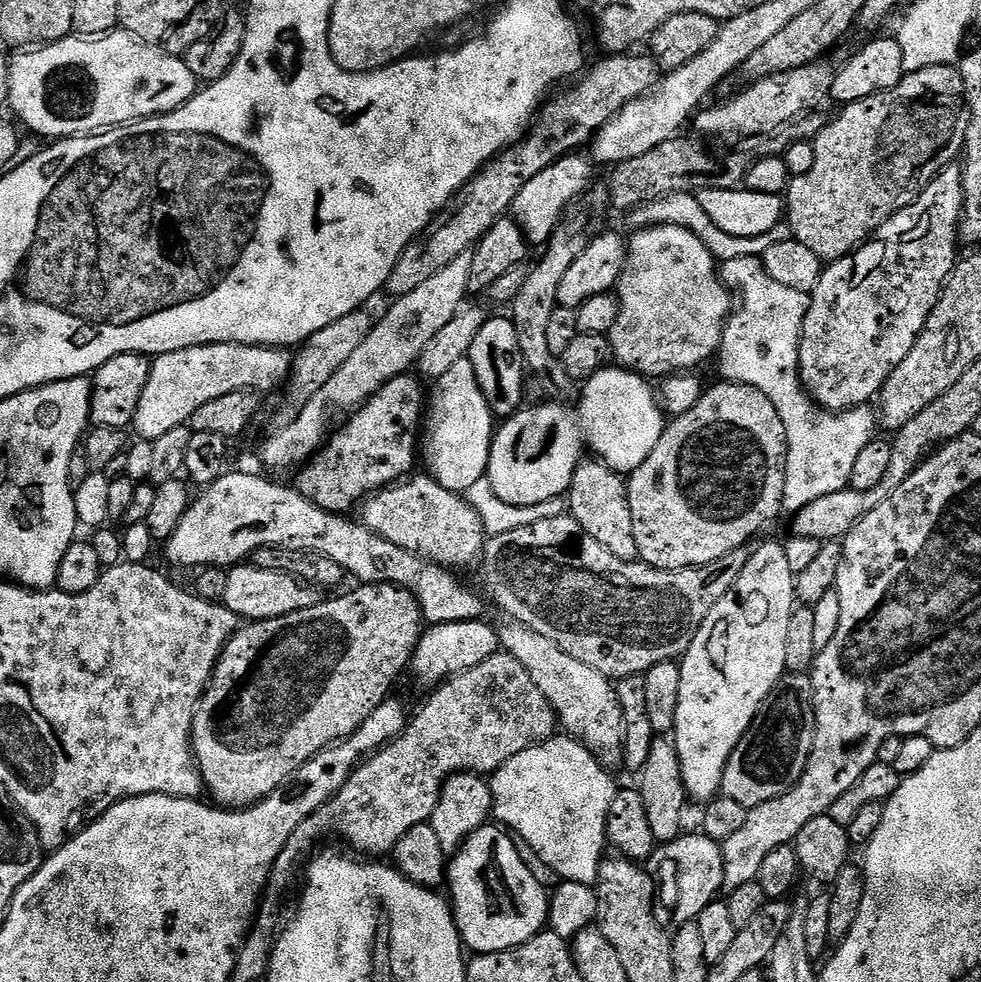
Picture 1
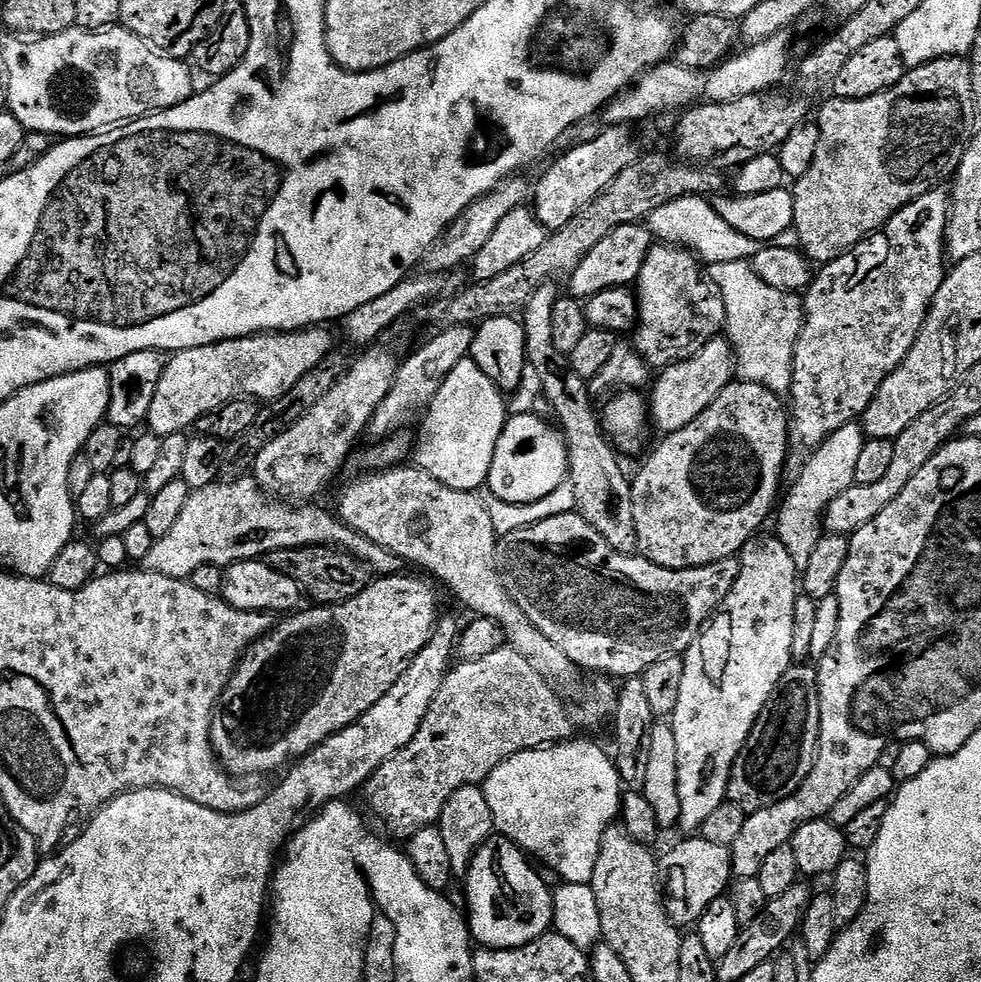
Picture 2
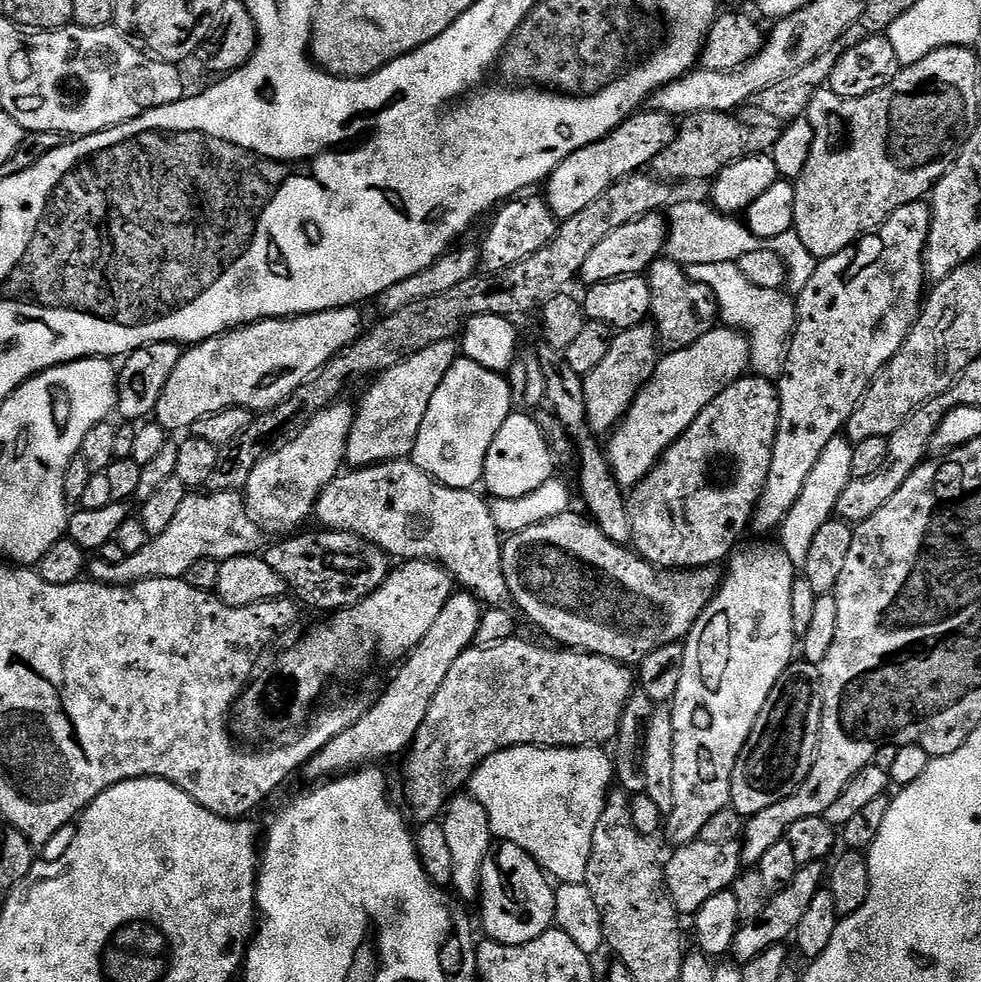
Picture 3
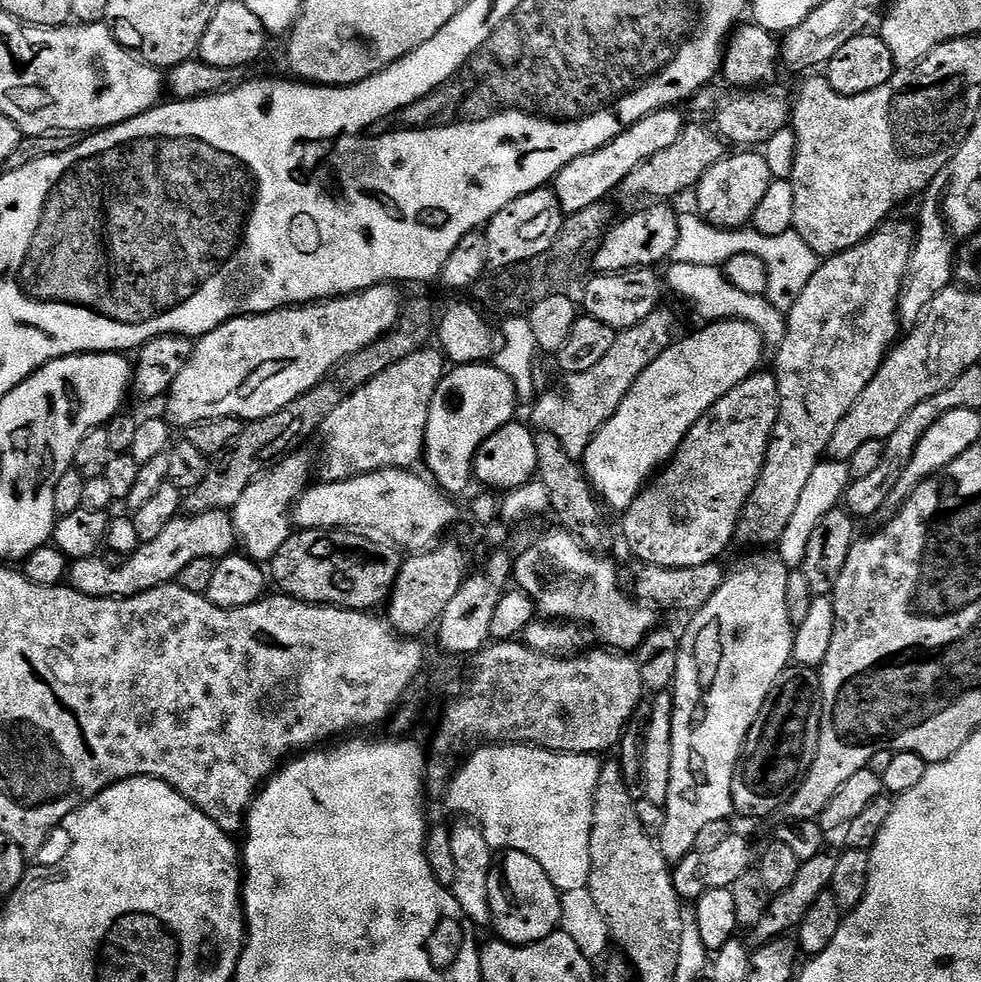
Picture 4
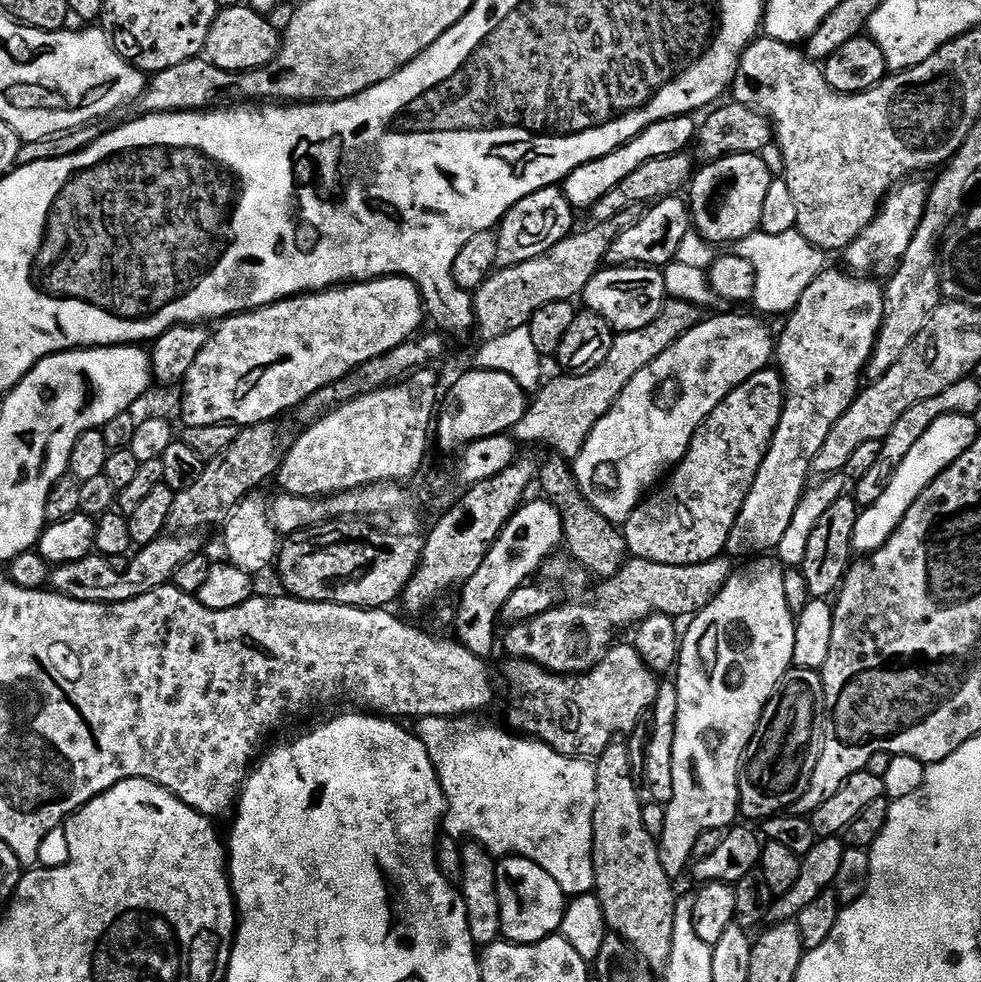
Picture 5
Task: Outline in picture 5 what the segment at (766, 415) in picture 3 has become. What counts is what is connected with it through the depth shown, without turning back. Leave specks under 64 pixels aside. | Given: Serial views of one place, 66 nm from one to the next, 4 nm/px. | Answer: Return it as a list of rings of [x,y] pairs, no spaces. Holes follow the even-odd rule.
[[[775,367],[763,368],[758,374],[738,385],[704,419],[690,442],[688,452],[671,469],[667,479],[651,495],[641,499],[639,506],[622,525],[629,553],[637,560],[649,560],[655,564],[670,566],[686,566],[717,559],[721,555],[719,552],[723,553],[728,547],[734,518],[738,518],[742,502],[746,502],[750,486],[754,486],[754,474],[758,474],[758,466],[762,466],[762,458],[766,458],[766,450],[772,445],[774,430],[782,418],[783,409],[784,382]]]

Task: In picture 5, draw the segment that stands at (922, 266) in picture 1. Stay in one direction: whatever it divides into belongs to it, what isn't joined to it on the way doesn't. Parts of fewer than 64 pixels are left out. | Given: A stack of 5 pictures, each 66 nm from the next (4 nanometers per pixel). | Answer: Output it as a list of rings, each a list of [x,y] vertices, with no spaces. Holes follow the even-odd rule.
[[[847,270],[821,272],[818,278],[814,278],[814,282],[810,282],[810,286],[806,286],[806,294],[802,294],[796,309],[788,313],[783,321],[784,329],[778,332],[778,339],[774,344],[774,364],[784,382],[782,418],[774,430],[774,438],[772,445],[766,450],[766,458],[762,458],[762,466],[758,466],[758,474],[754,474],[754,486],[750,486],[750,494],[746,494],[746,502],[742,502],[738,518],[734,518],[727,555],[759,558],[779,549],[794,514],[801,509],[800,500],[809,485],[808,476],[813,473],[812,463],[814,458],[818,458],[818,450],[822,450],[830,430],[834,430],[834,422],[838,422],[838,418],[846,414],[846,410],[861,391],[860,376],[862,380],[876,345],[876,335],[880,332],[883,317],[884,288],[876,285],[872,278]]]

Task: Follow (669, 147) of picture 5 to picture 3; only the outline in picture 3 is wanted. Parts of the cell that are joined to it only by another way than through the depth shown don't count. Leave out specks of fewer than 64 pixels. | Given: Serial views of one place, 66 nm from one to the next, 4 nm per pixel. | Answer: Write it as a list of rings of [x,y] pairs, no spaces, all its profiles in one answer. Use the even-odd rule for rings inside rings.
[[[640,110],[623,120],[608,136],[603,136],[590,146],[582,146],[548,175],[542,196],[549,211],[560,222],[574,218],[578,210],[586,210],[586,206],[590,206],[590,202],[594,202],[594,198],[598,198],[610,186],[626,176],[647,169],[652,159],[670,146],[677,127],[677,121],[665,112]]]

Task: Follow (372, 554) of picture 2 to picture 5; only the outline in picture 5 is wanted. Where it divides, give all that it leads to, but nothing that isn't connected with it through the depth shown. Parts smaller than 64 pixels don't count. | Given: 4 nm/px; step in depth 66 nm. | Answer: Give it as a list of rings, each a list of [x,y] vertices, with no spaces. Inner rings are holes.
[[[165,534],[160,539],[143,545],[131,557],[130,566],[122,574],[110,570],[110,562],[99,554],[82,558],[82,562],[55,565],[50,572],[51,591],[60,592],[78,602],[95,604],[117,604],[133,600],[142,594],[150,594],[150,590],[165,587],[178,566],[186,562],[186,558],[201,555],[200,539],[196,534]]]

